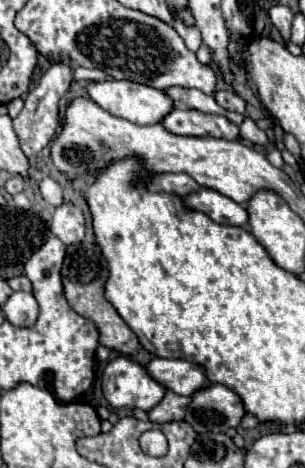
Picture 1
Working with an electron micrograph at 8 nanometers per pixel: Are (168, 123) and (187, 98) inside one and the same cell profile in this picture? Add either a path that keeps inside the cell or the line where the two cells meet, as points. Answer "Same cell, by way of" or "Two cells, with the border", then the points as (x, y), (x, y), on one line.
Two cells, with the border (173, 108), (181, 110), (195, 109), (202, 113), (221, 115), (239, 126)

